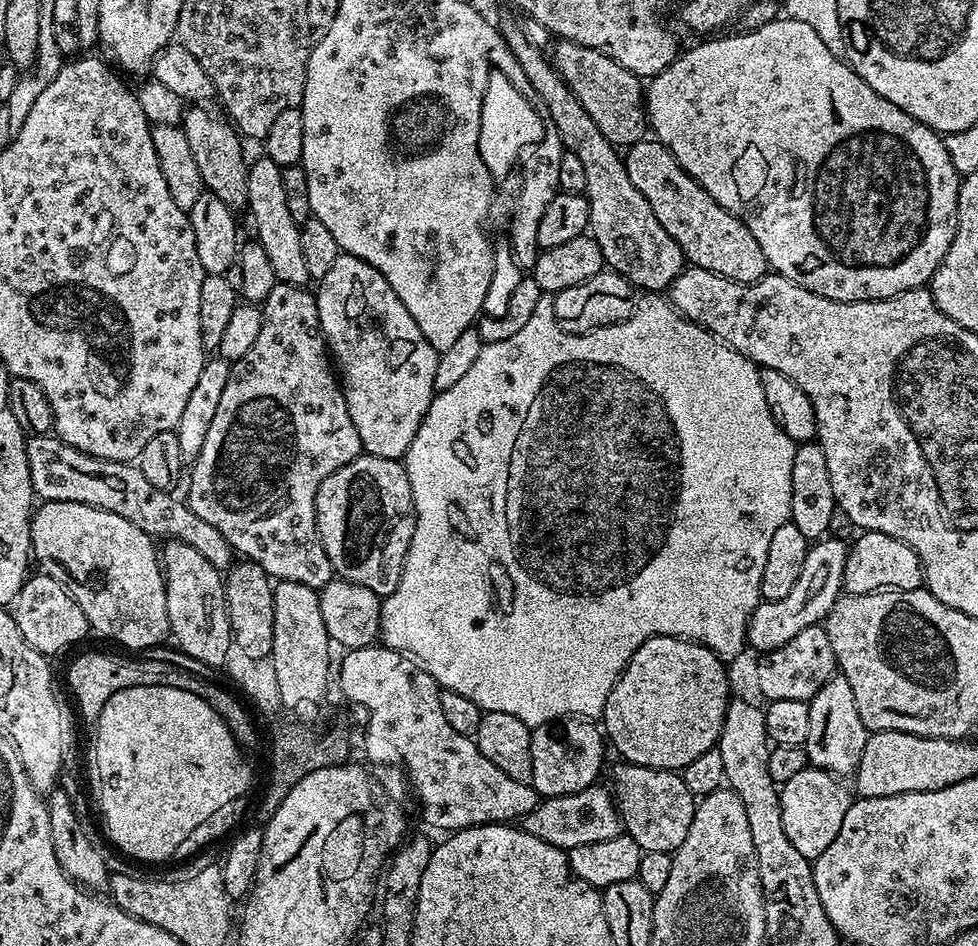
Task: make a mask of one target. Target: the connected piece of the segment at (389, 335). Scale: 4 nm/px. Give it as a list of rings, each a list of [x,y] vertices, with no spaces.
[[[341,254],[317,288],[314,295],[320,331],[342,377],[344,397],[363,451],[400,460],[432,404],[438,353],[426,342],[418,322],[410,318],[410,310],[402,306],[390,282],[358,257]]]

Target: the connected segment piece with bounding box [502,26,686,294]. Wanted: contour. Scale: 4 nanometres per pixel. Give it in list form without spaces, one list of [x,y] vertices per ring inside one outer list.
[[[519,27],[503,29],[502,35],[508,44],[511,59],[516,59],[521,74],[528,79],[529,86],[544,103],[547,123],[558,134],[564,151],[575,154],[582,162],[586,173],[583,195],[588,197],[590,206],[590,235],[602,250],[605,265],[619,276],[625,276],[637,289],[645,288],[645,293],[663,293],[686,267],[678,242],[674,242],[674,238],[662,230],[662,222],[654,218],[650,202],[646,202],[634,182],[630,182],[630,174],[626,174],[624,157],[617,145],[610,143],[602,130],[594,126],[594,118],[582,110],[578,98],[574,98],[564,79],[556,73],[551,61],[546,59],[545,53],[526,42]]]

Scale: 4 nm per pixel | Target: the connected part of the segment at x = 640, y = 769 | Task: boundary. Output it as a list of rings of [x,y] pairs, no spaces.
[[[620,762],[612,772],[612,784],[623,831],[632,836],[644,852],[672,854],[686,842],[698,800],[686,790],[686,782],[679,771]]]

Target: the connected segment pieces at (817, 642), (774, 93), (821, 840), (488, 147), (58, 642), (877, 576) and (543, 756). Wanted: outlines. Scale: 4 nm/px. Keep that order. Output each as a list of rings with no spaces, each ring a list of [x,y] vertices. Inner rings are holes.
[[[820,624],[802,630],[786,642],[786,646],[759,657],[760,665],[756,668],[756,688],[765,696],[765,701],[802,700],[811,702],[814,694],[826,686],[831,676],[837,675],[834,646],[830,646],[828,632]]]
[[[780,18],[745,31],[743,34],[745,36],[721,35],[719,38],[705,39],[697,48],[692,48],[689,52],[681,51],[676,61],[665,72],[659,72],[647,81],[646,120],[651,131],[652,128],[656,131],[653,132],[655,139],[672,151],[672,157],[684,167],[684,171],[693,176],[722,207],[748,227],[750,234],[754,234],[758,246],[762,246],[769,265],[790,282],[822,298],[851,304],[863,300],[889,300],[899,292],[925,287],[938,270],[938,266],[944,261],[944,255],[948,252],[950,242],[956,233],[956,207],[961,177],[946,150],[943,139],[922,122],[910,118],[910,114],[897,112],[893,104],[886,102],[886,98],[879,96],[877,100],[868,100],[868,87],[864,81],[857,78],[856,71],[841,57],[832,56],[830,50],[826,50],[822,38],[814,34],[814,26],[806,22]],[[850,88],[856,88],[856,92],[852,92],[852,96],[856,96],[856,108],[852,108],[852,96],[848,96],[848,104],[844,104],[844,96],[848,94]],[[830,108],[844,108],[844,120],[856,120],[856,128],[860,128],[860,132],[856,132],[856,136],[860,136],[860,164],[848,164],[848,188],[842,188],[838,180],[828,180],[828,188],[808,188],[810,184],[808,180],[812,178],[816,166],[820,164],[820,158],[826,152],[828,156],[836,156],[836,152],[842,152],[840,140],[832,132],[828,132]],[[792,156],[806,156],[806,188],[790,188],[794,180]]]
[[[809,766],[803,768],[794,778],[790,778],[790,782],[786,782],[780,788],[782,826],[786,830],[786,838],[790,838],[794,850],[798,850],[798,854],[802,854],[809,862],[815,862],[820,857],[822,850],[826,850],[826,846],[834,842],[840,829],[839,825],[844,817],[842,804],[828,796],[816,801],[823,792],[829,792],[832,796],[838,795],[839,783],[841,784],[841,781],[835,775],[824,772],[821,768]],[[816,811],[820,811],[821,816]]]
[[[500,69],[492,70],[487,80],[486,94],[483,95],[478,144],[479,156],[488,171],[491,170],[492,164],[496,164],[496,172],[506,172],[516,151],[538,142],[539,136],[546,131],[546,124],[541,113],[538,110],[537,112],[525,102],[517,88]]]
[[[43,574],[29,575],[24,581],[22,590],[17,594],[14,601],[14,609],[16,608],[16,616],[14,623],[18,626],[21,636],[26,638],[26,642],[34,650],[43,652],[45,656],[55,657],[55,652],[64,652],[71,644],[76,644],[84,635],[89,635],[90,629],[86,614],[78,606],[78,602],[73,596],[63,588],[54,578]]]
[[[861,531],[859,535],[856,541],[851,541],[846,558],[843,591],[847,595],[861,596],[885,590],[909,592],[924,584],[924,571],[920,569],[918,554],[914,554],[906,542],[881,532]]]
[[[561,718],[532,728],[530,762],[532,787],[542,798],[581,792],[597,783],[596,775],[604,764],[606,740],[601,729],[588,718]]]

